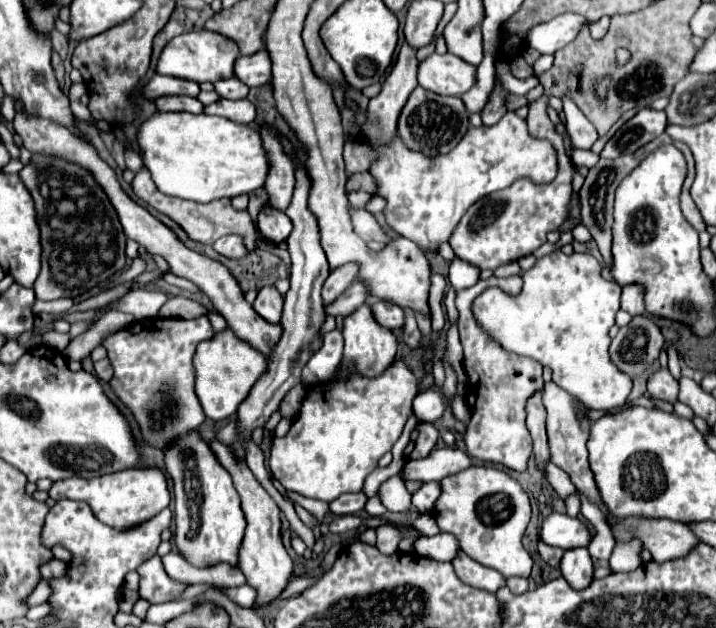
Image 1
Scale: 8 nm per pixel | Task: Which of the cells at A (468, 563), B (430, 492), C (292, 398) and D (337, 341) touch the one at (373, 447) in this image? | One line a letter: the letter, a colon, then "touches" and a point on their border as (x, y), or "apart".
A: apart
B: apart
C: touches (301, 400)
D: touches (327, 379)

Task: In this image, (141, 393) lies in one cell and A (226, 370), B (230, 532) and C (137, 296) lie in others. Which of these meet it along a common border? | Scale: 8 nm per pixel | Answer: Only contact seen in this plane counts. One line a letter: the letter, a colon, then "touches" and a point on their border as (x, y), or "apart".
A: touches (193, 376)
B: touches (178, 436)
C: touches (147, 318)

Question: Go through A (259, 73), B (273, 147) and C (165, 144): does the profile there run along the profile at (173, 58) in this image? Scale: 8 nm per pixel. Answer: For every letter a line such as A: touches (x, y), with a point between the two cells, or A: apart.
A: touches (234, 64)
B: apart
C: apart

